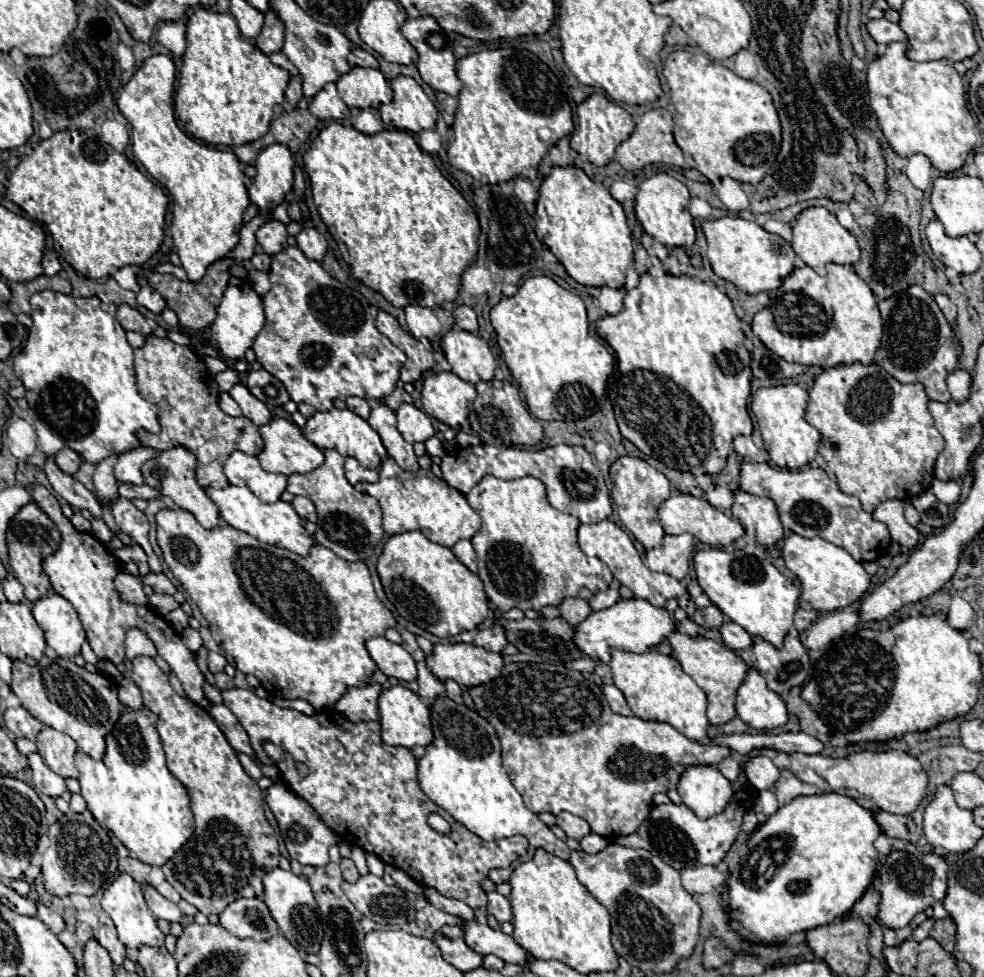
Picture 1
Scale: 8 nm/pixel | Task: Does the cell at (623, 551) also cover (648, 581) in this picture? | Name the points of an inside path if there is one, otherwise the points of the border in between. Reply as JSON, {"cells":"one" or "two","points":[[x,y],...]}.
{"cells":"one","points":[[636,568]]}

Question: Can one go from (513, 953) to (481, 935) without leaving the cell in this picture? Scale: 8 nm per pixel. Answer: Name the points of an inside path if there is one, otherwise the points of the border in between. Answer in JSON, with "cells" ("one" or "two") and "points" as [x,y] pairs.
{"cells":"one","points":[[497,942]]}

